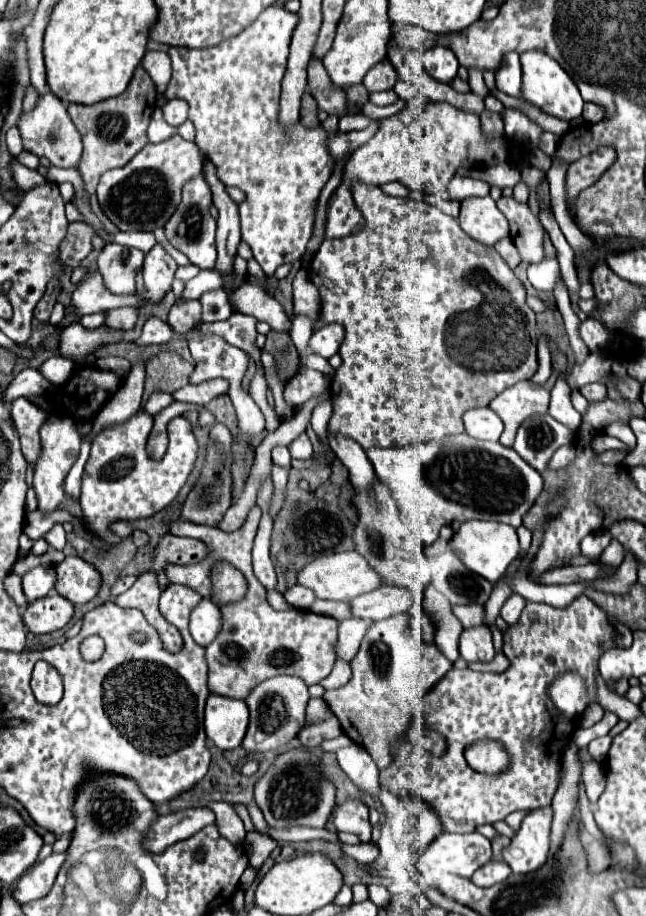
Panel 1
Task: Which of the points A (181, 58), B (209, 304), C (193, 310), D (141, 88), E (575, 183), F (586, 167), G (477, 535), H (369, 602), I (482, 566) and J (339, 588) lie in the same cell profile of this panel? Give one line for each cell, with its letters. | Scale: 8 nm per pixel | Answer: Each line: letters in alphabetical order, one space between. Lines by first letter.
A
B
C
D
E F
G I
H
J

